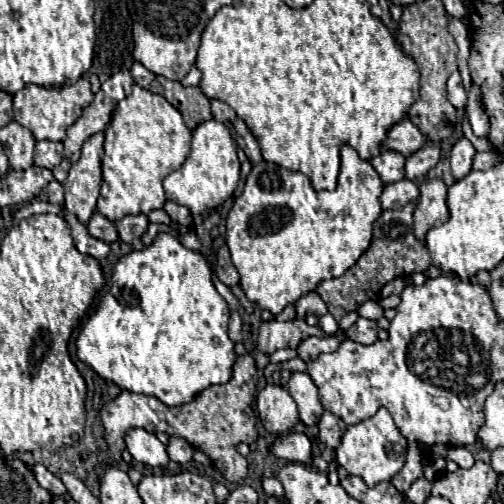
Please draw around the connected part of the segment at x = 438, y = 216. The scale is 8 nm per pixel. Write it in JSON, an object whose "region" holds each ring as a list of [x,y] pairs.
{"region":[[[426,179],[420,183],[420,197],[414,211],[414,235],[424,241],[430,227],[442,225],[448,219],[446,185],[440,179]]]}

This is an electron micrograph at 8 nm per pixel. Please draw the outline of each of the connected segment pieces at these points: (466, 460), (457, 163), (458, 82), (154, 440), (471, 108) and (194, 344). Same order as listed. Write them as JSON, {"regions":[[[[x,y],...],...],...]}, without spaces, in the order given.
{"regions":[[[[450,447],[448,453],[446,453],[446,457],[450,461],[454,461],[462,469],[468,469],[468,467],[474,465],[474,457],[472,457],[472,453],[466,447]]],[[[460,137],[454,143],[452,153],[450,153],[450,167],[452,167],[452,175],[456,179],[462,179],[464,175],[470,173],[474,155],[476,155],[476,149],[474,149],[474,145],[466,137]]],[[[458,71],[450,73],[450,77],[448,77],[448,101],[450,101],[458,111],[462,111],[464,105],[466,105],[466,93],[464,93],[462,79],[460,79],[460,73],[458,73]]],[[[130,429],[124,435],[126,447],[130,451],[130,455],[144,465],[152,465],[152,467],[164,467],[170,459],[166,453],[166,447],[158,441],[158,437],[154,433],[148,433],[144,429]]],[[[472,85],[468,91],[468,113],[470,113],[470,125],[476,137],[486,137],[488,135],[488,115],[484,113],[484,107],[480,103],[480,93],[478,87]]],[[[158,233],[142,251],[130,251],[112,267],[112,287],[100,297],[98,309],[88,317],[76,337],[76,355],[102,379],[132,393],[154,395],[166,405],[192,401],[202,389],[226,383],[236,359],[228,339],[230,311],[212,283],[206,257],[186,249],[174,235]]]]}

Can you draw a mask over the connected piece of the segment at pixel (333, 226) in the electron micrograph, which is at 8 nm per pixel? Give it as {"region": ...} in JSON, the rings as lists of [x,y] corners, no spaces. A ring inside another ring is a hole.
{"region":[[[342,145],[342,149],[340,149],[340,159],[342,159],[342,163],[340,163],[338,187],[336,187],[332,193],[330,193],[330,191],[314,191],[312,185],[310,185],[310,181],[308,181],[308,177],[306,177],[304,173],[288,171],[288,169],[284,169],[284,167],[278,167],[276,163],[262,161],[262,163],[258,163],[258,165],[252,167],[252,171],[250,171],[250,175],[248,175],[248,179],[246,179],[246,185],[244,185],[242,195],[234,201],[232,209],[228,211],[226,217],[226,245],[228,245],[230,253],[232,253],[232,263],[234,263],[234,267],[236,267],[238,273],[240,273],[240,287],[244,289],[244,293],[246,293],[246,297],[248,297],[250,301],[258,303],[262,309],[268,309],[268,311],[274,313],[274,315],[280,313],[286,305],[296,303],[302,295],[314,291],[320,281],[332,279],[332,277],[340,277],[344,271],[348,271],[348,267],[352,267],[352,265],[358,261],[358,257],[360,257],[360,255],[368,249],[368,245],[370,245],[370,239],[372,239],[372,223],[374,223],[376,217],[382,213],[380,193],[382,193],[384,185],[382,185],[378,173],[374,171],[374,167],[372,167],[368,161],[360,159],[358,153],[356,153],[350,145]]]}

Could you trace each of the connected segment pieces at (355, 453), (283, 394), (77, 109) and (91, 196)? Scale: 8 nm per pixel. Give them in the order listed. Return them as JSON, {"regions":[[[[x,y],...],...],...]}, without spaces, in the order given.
{"regions":[[[[382,407],[370,419],[364,419],[346,429],[346,433],[342,435],[342,441],[336,449],[336,461],[350,475],[360,477],[360,479],[364,479],[364,483],[368,487],[374,487],[380,481],[392,479],[392,475],[396,475],[396,471],[400,471],[400,467],[404,467],[406,447],[408,447],[408,441],[396,429],[392,415]]],[[[268,383],[256,397],[258,417],[270,433],[284,435],[298,423],[298,409],[292,395],[276,383]]],[[[80,79],[72,87],[40,87],[40,85],[26,85],[22,91],[14,95],[14,121],[28,127],[36,139],[48,141],[62,141],[66,137],[66,129],[80,117],[82,109],[92,103],[91,84]]],[[[104,133],[92,135],[82,145],[82,157],[70,167],[68,179],[64,181],[64,191],[66,191],[64,207],[70,213],[74,213],[84,225],[88,223],[90,215],[96,209],[96,199],[100,193],[102,143],[104,143]]]]}

